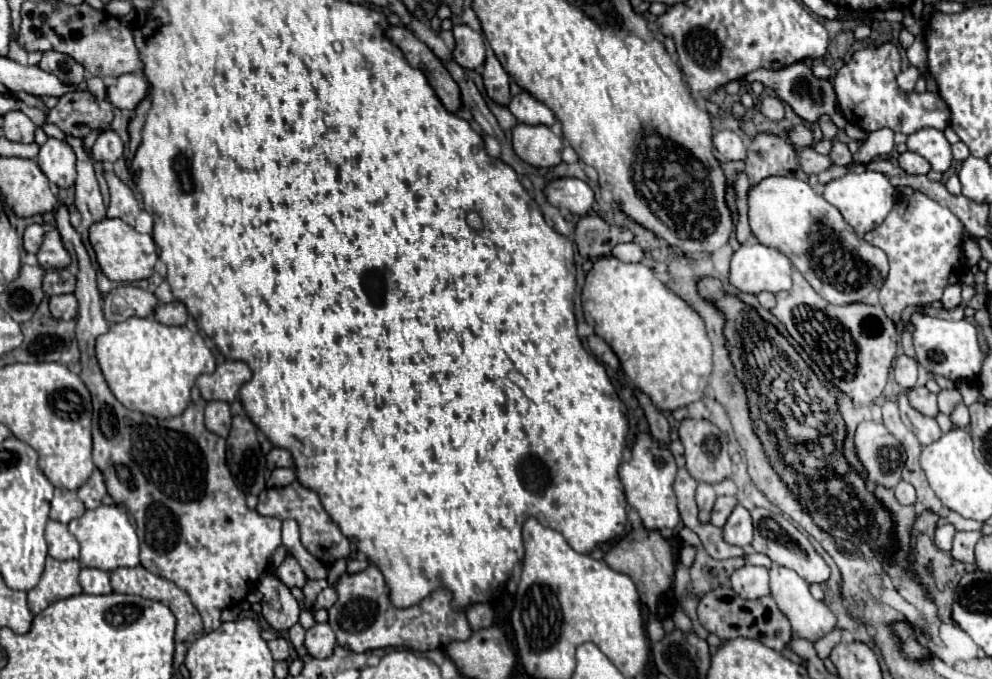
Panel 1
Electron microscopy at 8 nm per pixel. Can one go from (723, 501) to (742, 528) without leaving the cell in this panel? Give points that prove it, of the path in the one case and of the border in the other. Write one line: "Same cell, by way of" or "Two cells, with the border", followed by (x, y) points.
Two cells, with the border (722, 529), (724, 527), (724, 524), (726, 524), (726, 522), (728, 521), (728, 518), (730, 517), (732, 510), (734, 510), (738, 503)

